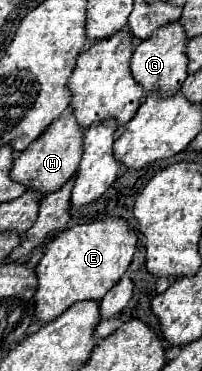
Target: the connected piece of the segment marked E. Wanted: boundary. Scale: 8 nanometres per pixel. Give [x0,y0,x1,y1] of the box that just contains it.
[35,218,137,324]

